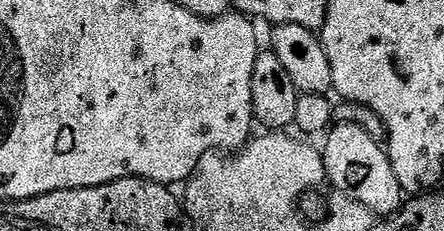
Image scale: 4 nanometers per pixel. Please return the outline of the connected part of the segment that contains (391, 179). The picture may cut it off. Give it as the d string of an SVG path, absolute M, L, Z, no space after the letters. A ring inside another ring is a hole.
M334 124L328 130L329 142L323 145L323 156L325 159L325 176L328 184L338 189L342 198L359 203L363 208L374 215L392 215L401 208L403 194L399 179L395 179L395 171L389 162L389 154L361 125L340 125Z

